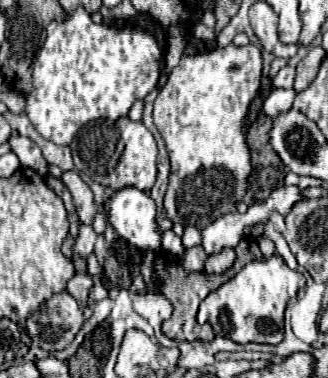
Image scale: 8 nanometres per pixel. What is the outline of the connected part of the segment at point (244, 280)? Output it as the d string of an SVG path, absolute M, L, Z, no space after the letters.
M273 254L269 260L249 262L241 272L237 272L229 282L211 292L199 306L197 322L209 322L215 334L227 336L233 342L263 342L279 344L283 340L283 312L291 296L305 286L303 274L287 268L279 254Z

